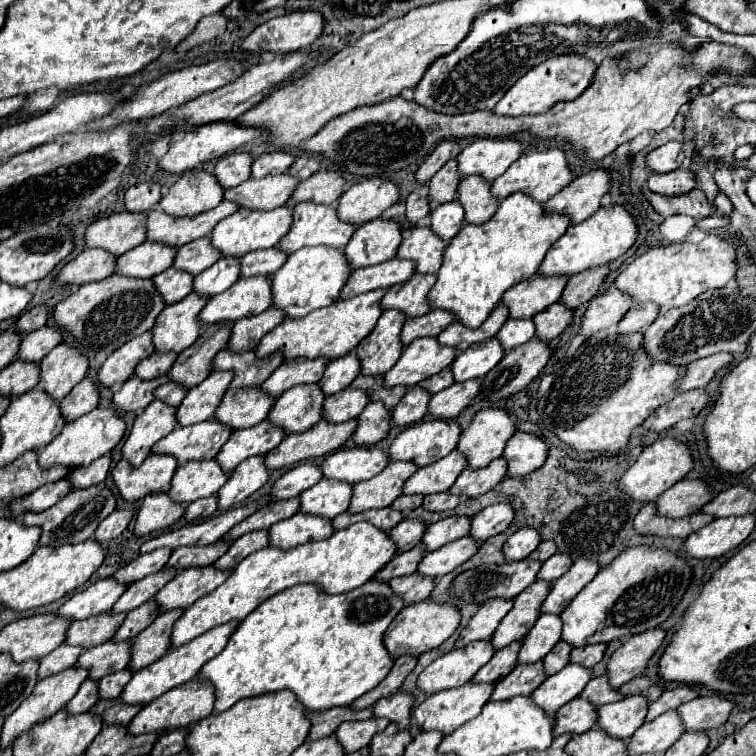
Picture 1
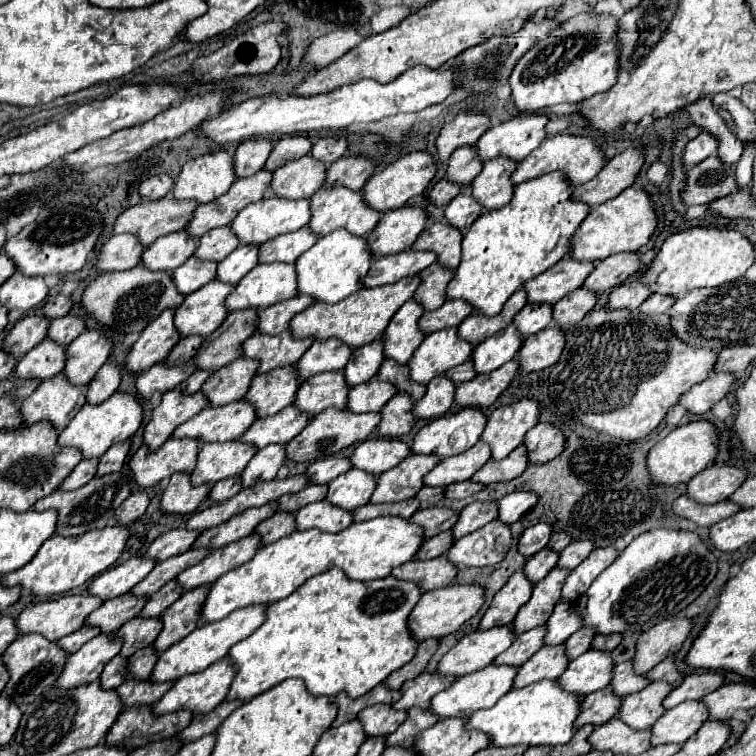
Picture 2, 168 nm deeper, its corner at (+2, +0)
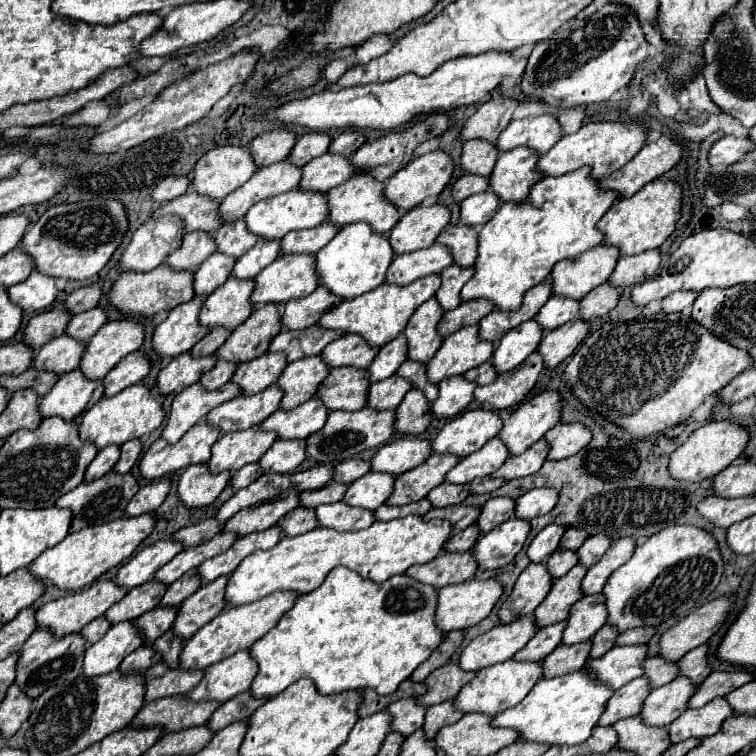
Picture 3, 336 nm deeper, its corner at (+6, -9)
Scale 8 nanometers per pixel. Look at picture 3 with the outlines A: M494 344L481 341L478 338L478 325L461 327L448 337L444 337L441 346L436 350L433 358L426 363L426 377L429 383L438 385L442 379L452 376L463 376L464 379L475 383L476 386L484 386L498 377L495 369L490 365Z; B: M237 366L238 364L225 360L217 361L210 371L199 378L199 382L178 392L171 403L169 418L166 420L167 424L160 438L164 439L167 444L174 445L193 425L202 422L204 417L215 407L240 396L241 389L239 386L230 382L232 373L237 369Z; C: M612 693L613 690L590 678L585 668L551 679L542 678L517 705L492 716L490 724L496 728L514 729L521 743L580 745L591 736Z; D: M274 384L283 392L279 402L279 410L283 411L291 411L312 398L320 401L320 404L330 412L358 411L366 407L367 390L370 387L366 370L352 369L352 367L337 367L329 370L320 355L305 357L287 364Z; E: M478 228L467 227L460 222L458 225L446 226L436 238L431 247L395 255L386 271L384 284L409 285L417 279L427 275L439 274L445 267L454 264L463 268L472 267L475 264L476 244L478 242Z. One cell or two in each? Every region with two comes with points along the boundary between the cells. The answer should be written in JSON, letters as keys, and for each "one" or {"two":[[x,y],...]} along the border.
{"A":{"two":[[488,362],[481,362],[461,375]]},"B":{"two":[[229,382],[214,389],[204,388],[198,383]]},"C":"one","D":{"two":[[329,370],[316,387],[314,397]]},"E":{"two":[[435,243],[442,245],[450,253],[453,263]]}}

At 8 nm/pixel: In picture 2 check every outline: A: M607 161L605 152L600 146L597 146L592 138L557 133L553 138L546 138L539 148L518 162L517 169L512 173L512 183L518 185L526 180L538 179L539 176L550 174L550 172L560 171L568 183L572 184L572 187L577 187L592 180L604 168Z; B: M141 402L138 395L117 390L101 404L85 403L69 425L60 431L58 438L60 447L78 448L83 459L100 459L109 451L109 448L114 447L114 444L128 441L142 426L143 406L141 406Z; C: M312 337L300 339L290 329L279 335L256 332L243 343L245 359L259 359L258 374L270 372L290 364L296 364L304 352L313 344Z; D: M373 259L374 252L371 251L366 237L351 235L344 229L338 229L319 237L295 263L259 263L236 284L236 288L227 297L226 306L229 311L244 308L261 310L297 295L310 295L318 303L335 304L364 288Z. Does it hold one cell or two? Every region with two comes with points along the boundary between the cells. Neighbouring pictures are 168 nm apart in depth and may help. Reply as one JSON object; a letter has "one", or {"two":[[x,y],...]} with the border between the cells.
{"A":"one","B":"one","C":"one","D":{"two":[[295,263],[296,279],[298,294]]}}

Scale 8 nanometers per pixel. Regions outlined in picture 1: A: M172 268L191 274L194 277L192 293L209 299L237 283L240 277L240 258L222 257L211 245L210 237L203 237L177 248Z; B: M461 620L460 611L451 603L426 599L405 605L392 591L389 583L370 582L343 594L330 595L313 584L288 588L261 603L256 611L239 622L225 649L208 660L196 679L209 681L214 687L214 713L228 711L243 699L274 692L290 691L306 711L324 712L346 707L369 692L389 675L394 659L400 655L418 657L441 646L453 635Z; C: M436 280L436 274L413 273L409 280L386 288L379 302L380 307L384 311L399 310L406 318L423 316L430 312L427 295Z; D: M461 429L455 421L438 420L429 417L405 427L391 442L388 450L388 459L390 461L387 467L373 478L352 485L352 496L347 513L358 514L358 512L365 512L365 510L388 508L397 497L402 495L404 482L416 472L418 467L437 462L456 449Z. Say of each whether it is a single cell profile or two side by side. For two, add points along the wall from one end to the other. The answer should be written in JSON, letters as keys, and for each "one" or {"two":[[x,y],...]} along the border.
{"A":{"two":[[221,257],[207,267],[193,276]]},"B":{"two":[[405,605],[394,616],[382,635],[384,648],[393,659]]},"C":"one","D":{"two":[[390,461],[412,461],[418,466]]}}

